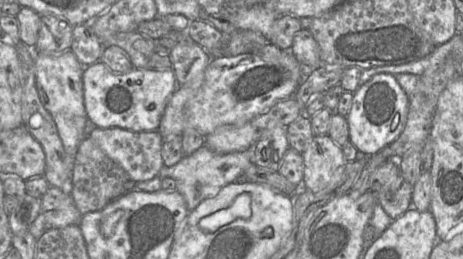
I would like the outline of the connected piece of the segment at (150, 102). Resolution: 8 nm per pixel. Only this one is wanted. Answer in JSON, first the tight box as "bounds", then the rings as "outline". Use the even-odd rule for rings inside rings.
{"bounds":[84,61,176,132],"outline":[[[101,61],[84,65],[84,106],[88,119],[96,127],[120,127],[137,132],[158,131],[165,107],[176,88],[173,69],[133,67],[126,73],[115,73]]]}

